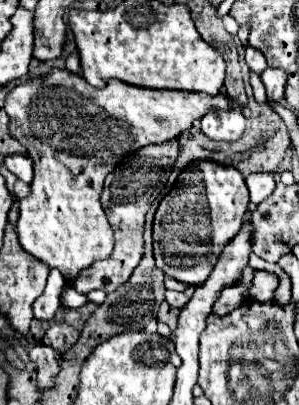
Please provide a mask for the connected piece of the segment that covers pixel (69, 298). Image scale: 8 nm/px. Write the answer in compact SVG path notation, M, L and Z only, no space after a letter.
M72 287L66 288L62 294L61 304L69 308L79 308L87 302L87 296L77 293Z

